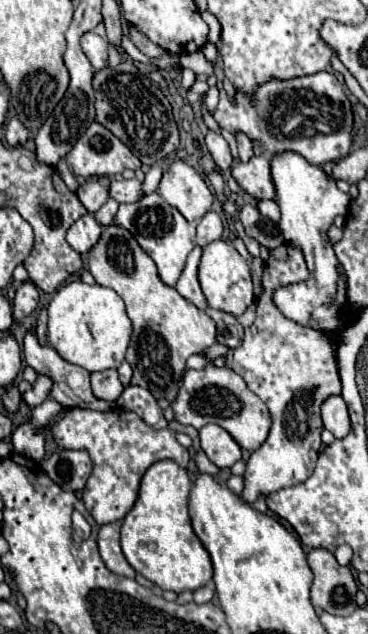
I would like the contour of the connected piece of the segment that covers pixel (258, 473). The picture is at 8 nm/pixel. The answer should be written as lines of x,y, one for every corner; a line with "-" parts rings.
285,243
269,251
255,323
245,329
241,347
233,351
233,371
265,401
271,413
267,441
247,459
245,489
241,495
247,503
253,503
259,495
279,491
285,485
299,485
311,477
321,451
321,405
327,397
341,393
335,335
283,319
279,309
271,303
271,291
275,291
275,287
303,281
305,277
307,265
299,247

